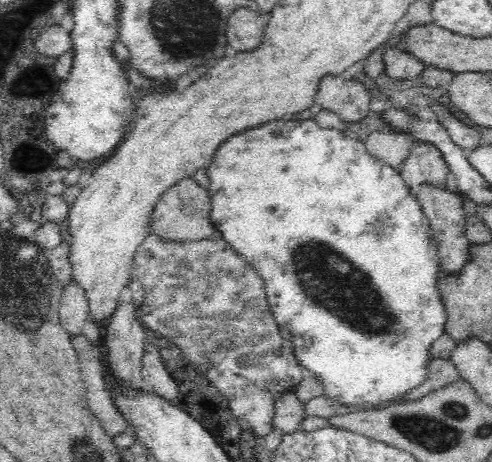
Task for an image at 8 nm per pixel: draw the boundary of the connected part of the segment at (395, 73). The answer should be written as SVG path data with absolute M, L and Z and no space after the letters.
M399 46L386 49L383 54L383 72L391 79L419 81L425 65Z

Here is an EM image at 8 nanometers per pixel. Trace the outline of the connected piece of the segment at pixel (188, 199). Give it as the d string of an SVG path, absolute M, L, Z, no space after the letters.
M182 178L172 184L156 202L148 224L151 232L164 240L204 240L215 231L211 221L211 201L206 188L193 178Z

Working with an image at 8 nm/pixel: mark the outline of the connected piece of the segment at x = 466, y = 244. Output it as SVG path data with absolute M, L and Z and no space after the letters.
M423 184L415 196L420 203L420 210L428 217L434 240L437 244L437 253L440 261L441 274L458 275L467 266L470 256L470 241L466 238L465 224L467 214L464 214L463 199L460 194L451 193L444 188L436 188Z

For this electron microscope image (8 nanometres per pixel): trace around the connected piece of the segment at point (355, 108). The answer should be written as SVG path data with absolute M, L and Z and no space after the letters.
M331 73L322 77L314 103L334 111L345 121L358 122L368 114L371 96L363 82L354 78L344 80Z

